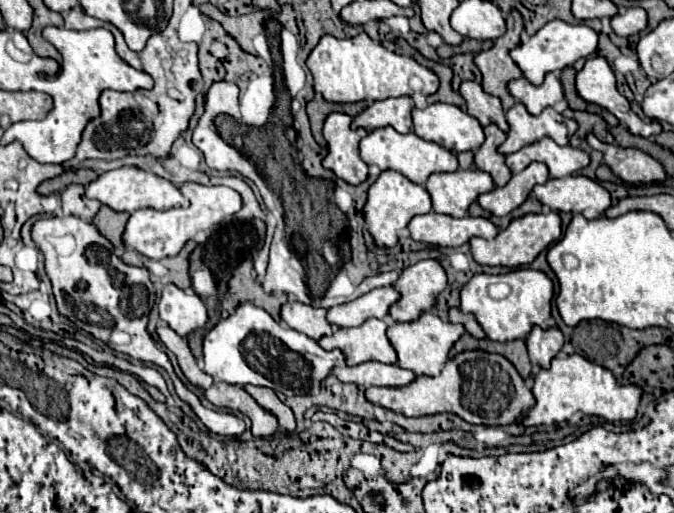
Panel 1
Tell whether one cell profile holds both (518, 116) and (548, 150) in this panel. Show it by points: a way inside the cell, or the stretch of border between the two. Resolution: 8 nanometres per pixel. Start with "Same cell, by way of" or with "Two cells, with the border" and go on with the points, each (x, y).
Two cells, with the border (506, 156), (516, 153), (525, 145), (535, 143), (535, 141), (546, 136), (551, 137), (559, 145), (569, 144)

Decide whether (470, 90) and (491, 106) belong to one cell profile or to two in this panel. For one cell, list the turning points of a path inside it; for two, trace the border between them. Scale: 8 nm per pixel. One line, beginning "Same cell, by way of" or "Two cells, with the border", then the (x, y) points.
Same cell, by way of (479, 99)

